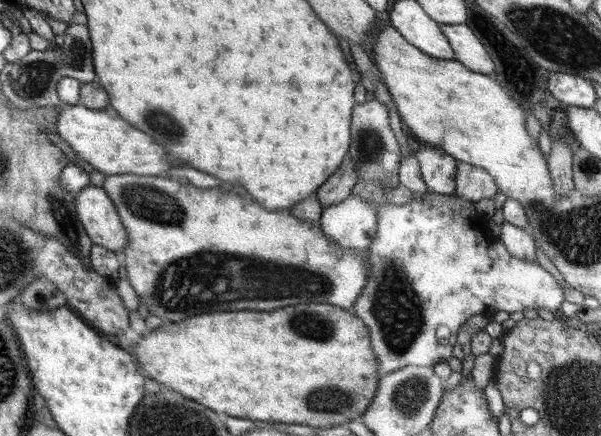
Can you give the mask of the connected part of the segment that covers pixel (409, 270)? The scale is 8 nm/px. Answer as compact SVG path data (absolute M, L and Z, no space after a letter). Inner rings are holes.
M428 192L421 200L413 199L404 206L383 203L378 216L377 236L366 250L370 261L369 280L352 308L352 312L369 326L380 376L409 365L433 367L442 361L448 362L457 343L458 330L476 314L493 317L499 310L512 313L526 308L546 308L556 315L562 306L565 300L563 289L536 260L520 260L512 256L490 232L478 234L478 228L456 228L468 226L472 216L476 216L475 203L455 194Z

